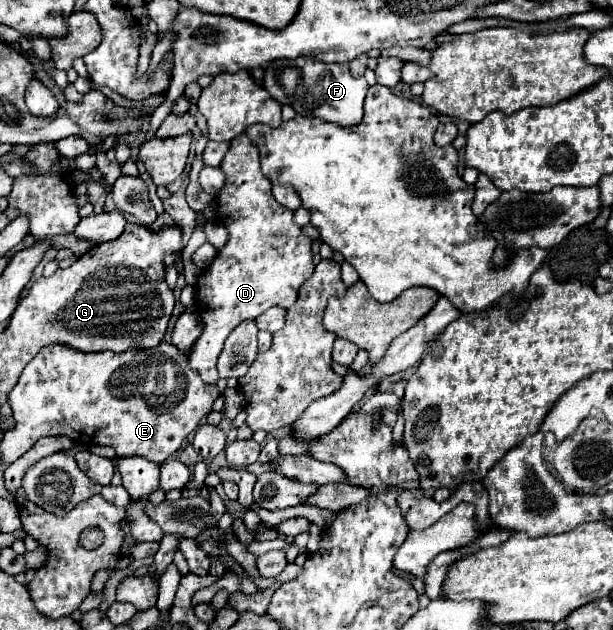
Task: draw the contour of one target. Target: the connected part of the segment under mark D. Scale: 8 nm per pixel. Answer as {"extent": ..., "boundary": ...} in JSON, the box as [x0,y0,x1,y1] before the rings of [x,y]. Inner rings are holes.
{"extent":[187,134,315,384],"boundary":[[[241,134],[231,142],[221,170],[227,176],[227,184],[215,200],[217,220],[227,228],[229,240],[197,280],[203,332],[187,354],[191,368],[197,370],[207,384],[219,380],[217,358],[233,328],[243,320],[255,320],[271,306],[291,308],[299,288],[315,268],[311,238],[293,222],[293,212],[273,200],[271,182],[263,176],[259,166],[259,152],[247,136]]]}

